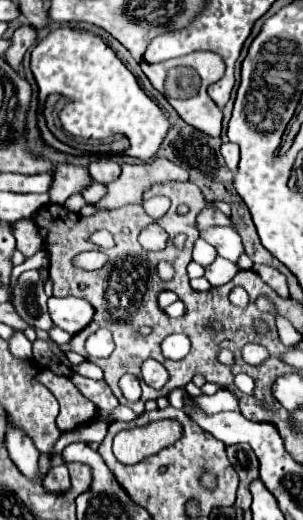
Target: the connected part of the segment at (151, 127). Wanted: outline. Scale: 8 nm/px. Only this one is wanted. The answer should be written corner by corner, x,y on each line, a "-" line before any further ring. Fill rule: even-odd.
69,26
49,32
31,52
31,72
39,86
39,98
61,94
71,100
59,112
59,120
69,134
95,140
127,136
131,142
127,154
139,160
151,160
159,152
169,132
169,120
99,36

